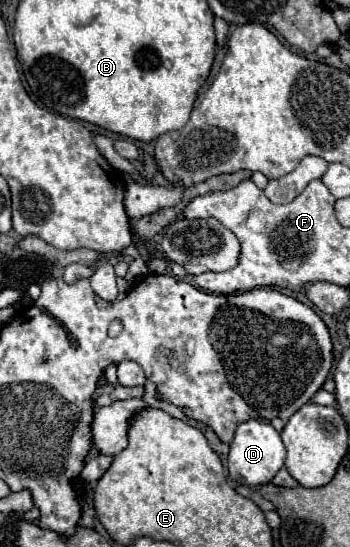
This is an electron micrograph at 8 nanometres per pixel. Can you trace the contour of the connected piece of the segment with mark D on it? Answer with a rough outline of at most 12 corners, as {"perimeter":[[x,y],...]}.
{"perimeter":[[263,420],[237,426],[227,468],[259,486],[285,462],[281,434]]}

